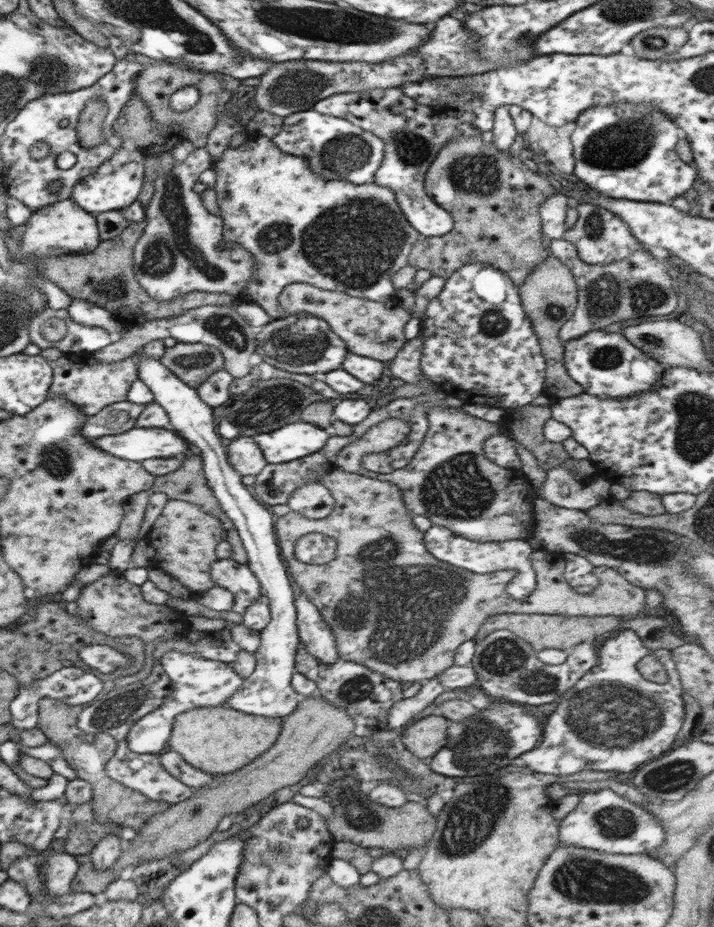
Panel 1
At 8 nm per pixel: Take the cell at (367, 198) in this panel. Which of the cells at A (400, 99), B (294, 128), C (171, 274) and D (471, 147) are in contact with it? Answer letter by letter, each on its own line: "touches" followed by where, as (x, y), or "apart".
A: touches (398, 207)
B: touches (312, 170)
C: touches (242, 249)
D: touches (410, 249)

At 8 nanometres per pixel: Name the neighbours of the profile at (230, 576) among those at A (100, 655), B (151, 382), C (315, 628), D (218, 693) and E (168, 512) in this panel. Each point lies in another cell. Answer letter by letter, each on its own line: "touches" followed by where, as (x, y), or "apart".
A: apart
B: touches (255, 577)
C: apart
D: apart
E: touches (209, 572)

